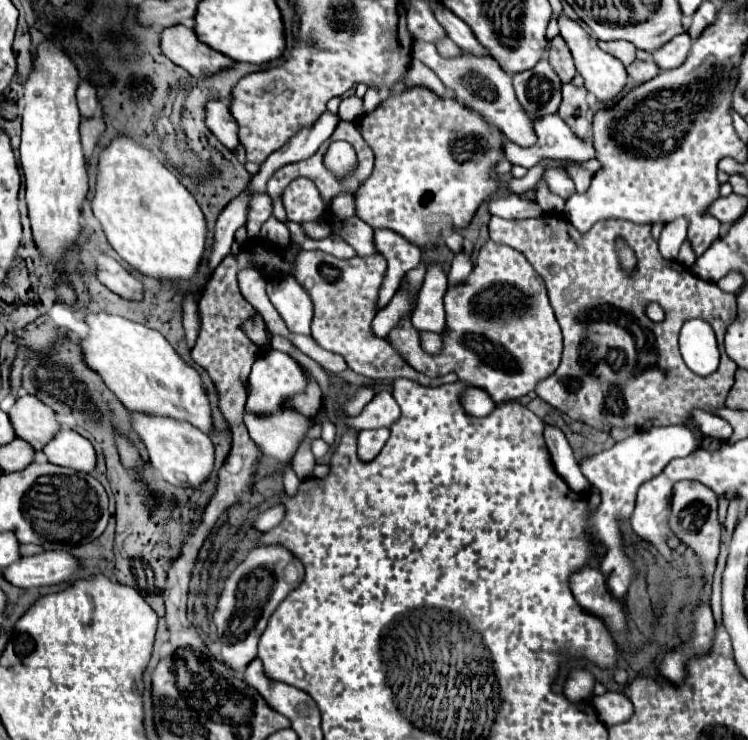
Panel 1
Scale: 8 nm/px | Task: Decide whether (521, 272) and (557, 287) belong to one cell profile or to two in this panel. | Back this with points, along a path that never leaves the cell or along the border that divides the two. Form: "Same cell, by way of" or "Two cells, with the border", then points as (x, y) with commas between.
Two cells, with the border (487, 238), (495, 243), (505, 244), (521, 252), (531, 264), (531, 267), (544, 279), (556, 320), (560, 323), (563, 334), (563, 354), (558, 367)

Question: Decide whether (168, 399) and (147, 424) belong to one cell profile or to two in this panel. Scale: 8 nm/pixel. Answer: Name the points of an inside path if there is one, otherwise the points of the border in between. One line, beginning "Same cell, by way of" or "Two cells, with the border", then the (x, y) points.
Two cells, with the border (130, 411), (153, 413), (156, 416), (169, 416), (176, 420), (188, 421), (192, 426), (199, 428), (209, 435)

